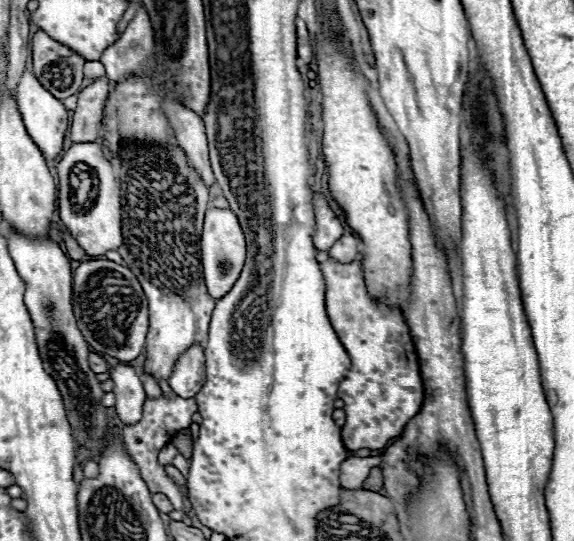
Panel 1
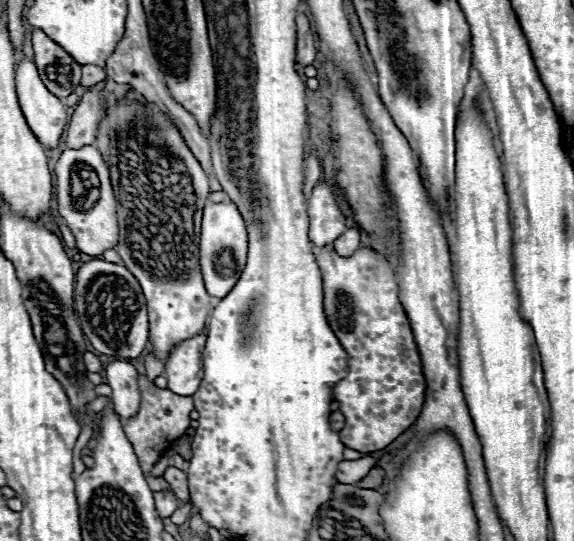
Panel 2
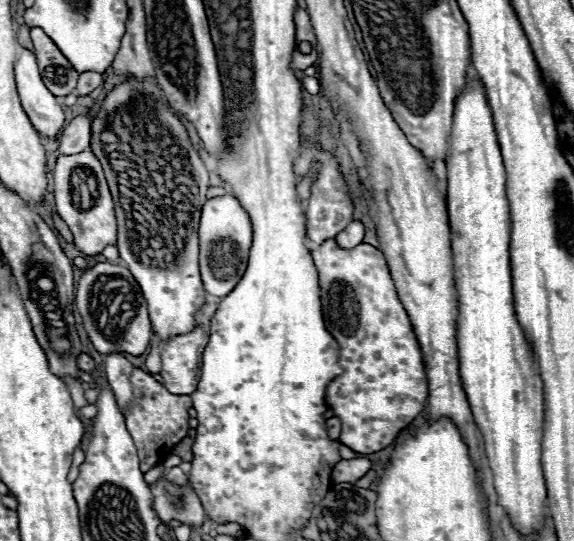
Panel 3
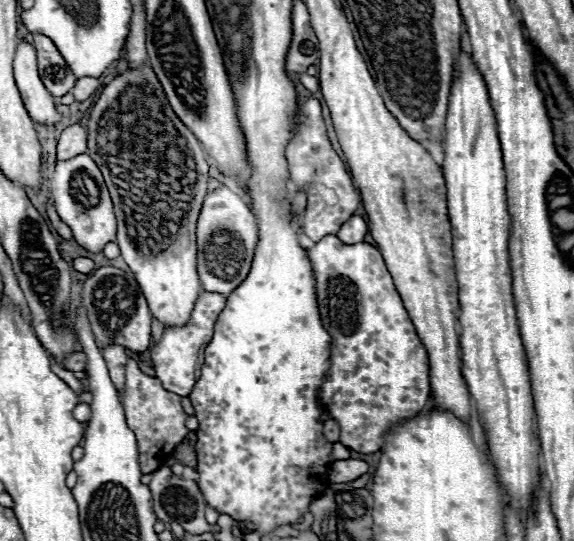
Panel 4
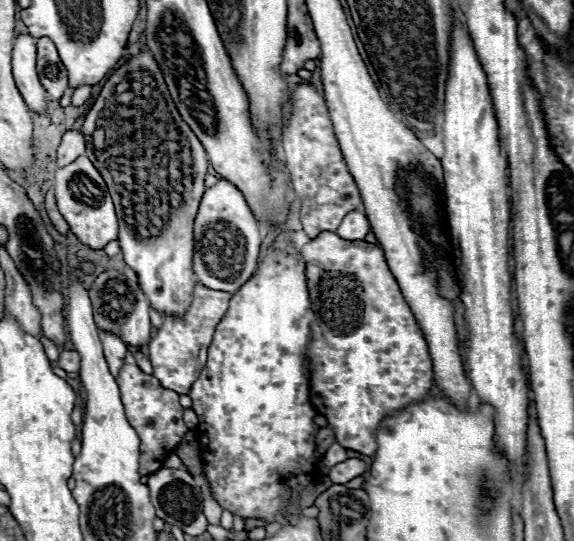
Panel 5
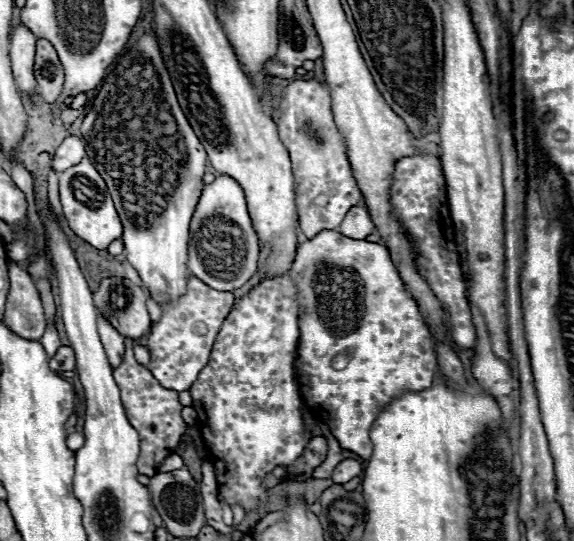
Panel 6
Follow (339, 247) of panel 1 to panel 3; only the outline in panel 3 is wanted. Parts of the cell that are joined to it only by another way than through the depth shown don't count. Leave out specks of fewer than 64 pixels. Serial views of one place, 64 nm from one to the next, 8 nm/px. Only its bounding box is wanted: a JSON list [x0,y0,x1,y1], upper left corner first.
[336,220,364,248]

